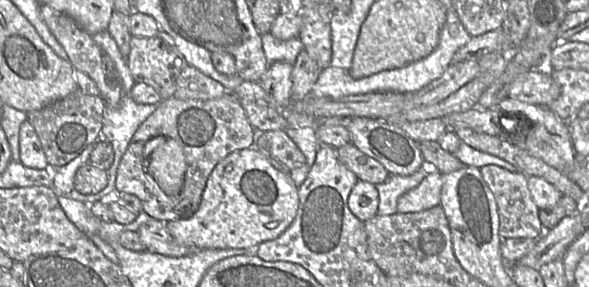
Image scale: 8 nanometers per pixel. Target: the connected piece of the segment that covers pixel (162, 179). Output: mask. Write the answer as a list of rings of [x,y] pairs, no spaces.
[[[165,137],[165,141],[152,151],[147,168],[166,195],[177,196],[180,193],[184,183],[186,160],[178,142]]]

